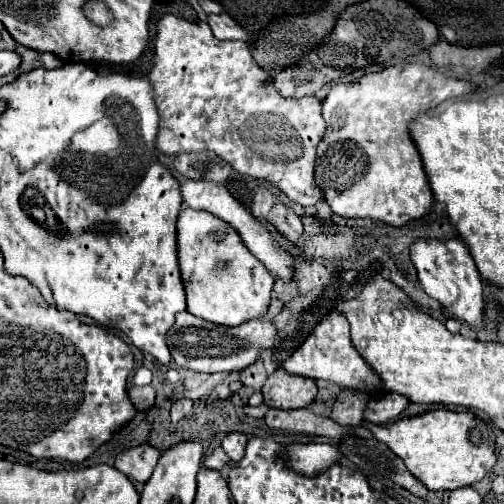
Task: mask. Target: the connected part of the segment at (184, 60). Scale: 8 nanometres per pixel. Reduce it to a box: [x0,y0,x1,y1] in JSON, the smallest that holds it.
[150,14,326,206]

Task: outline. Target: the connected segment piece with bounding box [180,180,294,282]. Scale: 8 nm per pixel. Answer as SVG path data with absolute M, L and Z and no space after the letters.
M186 180L186 182L180 182L180 192L182 192L182 198L184 198L184 206L190 206L194 210L204 210L204 212L210 212L218 218L222 218L224 222L228 222L242 238L242 242L246 244L246 248L258 258L262 260L262 264L274 274L278 274L284 282L290 282L294 280L294 264L292 264L292 256L284 250L278 248L278 244L270 238L270 232L268 228L254 220L254 216L228 192L226 186L222 184L210 184L206 180Z

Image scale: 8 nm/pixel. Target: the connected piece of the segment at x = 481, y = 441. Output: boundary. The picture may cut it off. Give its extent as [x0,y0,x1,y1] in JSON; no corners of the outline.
[364,408,498,492]

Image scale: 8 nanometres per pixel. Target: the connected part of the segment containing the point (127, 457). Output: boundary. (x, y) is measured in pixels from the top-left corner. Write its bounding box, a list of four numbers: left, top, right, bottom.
[116,444,160,482]

